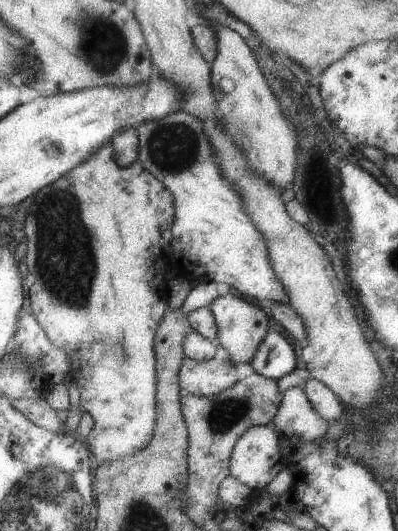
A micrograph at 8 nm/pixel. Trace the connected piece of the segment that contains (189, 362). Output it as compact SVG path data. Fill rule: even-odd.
M186 357L180 371L181 394L183 398L186 395L217 395L238 381L252 376L254 371L251 362L236 365L232 361L216 358L198 362Z

